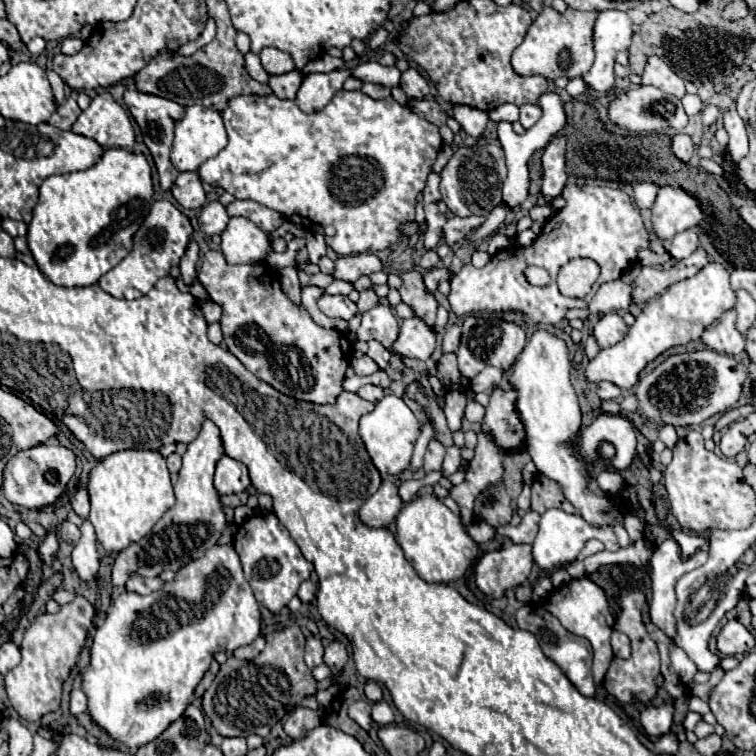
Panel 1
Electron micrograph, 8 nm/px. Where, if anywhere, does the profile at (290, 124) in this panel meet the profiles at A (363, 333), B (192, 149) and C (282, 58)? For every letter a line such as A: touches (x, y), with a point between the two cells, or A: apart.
A: apart
B: touches (223, 147)
C: apart

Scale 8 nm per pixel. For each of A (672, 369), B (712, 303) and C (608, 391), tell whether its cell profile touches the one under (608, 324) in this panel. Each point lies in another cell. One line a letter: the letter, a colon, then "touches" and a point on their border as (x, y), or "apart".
A: apart
B: touches (619, 341)
C: apart

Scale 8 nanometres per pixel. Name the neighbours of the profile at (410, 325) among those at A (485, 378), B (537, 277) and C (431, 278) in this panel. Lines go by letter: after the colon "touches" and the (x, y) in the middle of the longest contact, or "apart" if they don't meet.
A: apart
B: apart
C: apart

